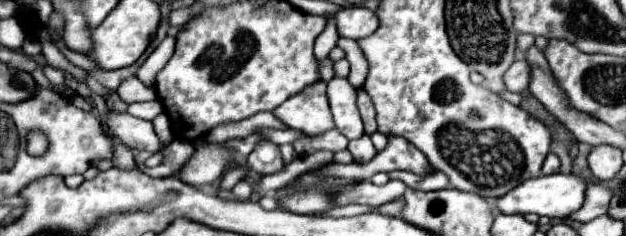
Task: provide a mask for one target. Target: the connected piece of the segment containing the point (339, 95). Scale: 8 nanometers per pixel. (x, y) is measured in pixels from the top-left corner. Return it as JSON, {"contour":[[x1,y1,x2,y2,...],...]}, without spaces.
{"contour":[[334,77,332,81,328,81,328,101,336,121,336,129,350,141,364,135,362,119,356,107,356,97,358,91,350,85,348,79]]}

